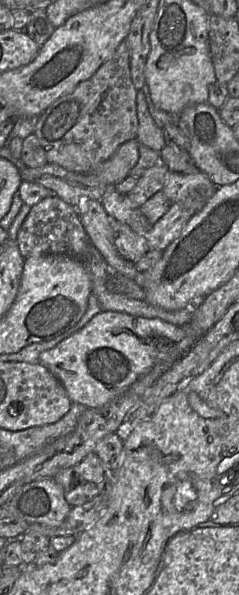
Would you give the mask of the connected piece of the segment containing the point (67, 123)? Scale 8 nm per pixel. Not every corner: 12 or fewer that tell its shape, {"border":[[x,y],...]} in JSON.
{"border":[[126,38],[55,100],[48,163],[94,172],[138,132]]}

